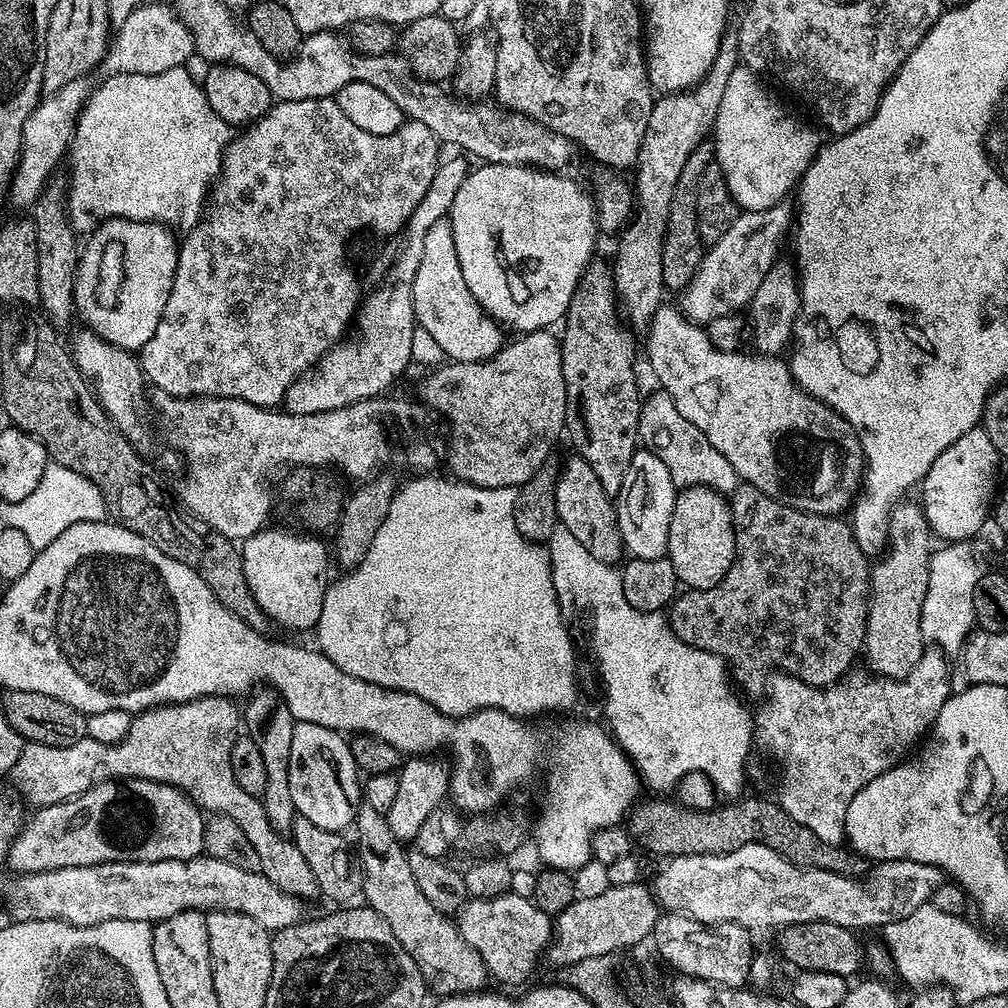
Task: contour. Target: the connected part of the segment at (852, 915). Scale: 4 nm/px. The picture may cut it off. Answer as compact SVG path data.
M747 844L733 852L705 856L673 856L656 876L654 895L661 909L689 916L703 924L737 924L749 930L773 928L789 924L834 922L834 926L861 930L882 930L887 924L907 918L923 904L931 901L934 890L946 882L946 873L938 866L913 860L882 860L873 863L863 876L839 876L825 868L799 868L770 846Z

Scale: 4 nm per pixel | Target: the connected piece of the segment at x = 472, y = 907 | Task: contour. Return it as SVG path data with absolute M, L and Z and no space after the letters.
M509 890L502 896L489 900L469 899L458 913L458 927L462 938L478 952L482 962L488 967L488 975L493 981L501 980L504 984L520 984L532 972L532 963L545 955L554 935L554 920L543 912L527 895L519 896L516 890Z

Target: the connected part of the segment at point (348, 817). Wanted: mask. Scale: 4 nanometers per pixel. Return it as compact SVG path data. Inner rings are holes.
M297 722L294 726L294 742L290 742L290 796L294 798L297 817L314 822L314 826L322 826L322 830L343 833L344 828L351 829L354 824L354 803L347 790L340 785L331 762L323 756L323 752L347 753L348 746L349 741L341 733L326 726L318 726L314 722Z

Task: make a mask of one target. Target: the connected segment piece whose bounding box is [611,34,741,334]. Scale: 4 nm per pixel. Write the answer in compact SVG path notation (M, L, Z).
M726 34L722 38L710 70L694 87L686 92L661 95L653 103L650 122L646 126L646 134L640 147L638 167L635 169L637 172L634 204L638 211L619 233L620 241L617 242L614 251L616 264L611 269L612 281L616 284L619 311L637 333L647 333L648 323L652 321L657 308L661 307L660 295L665 295L666 292L662 278L660 229L664 227L668 199L675 197L678 178L682 174L682 166L686 166L686 158L690 158L697 146L705 143L713 135L718 118L718 106L722 106L722 93L730 82L730 74L734 74L740 63L736 37Z

